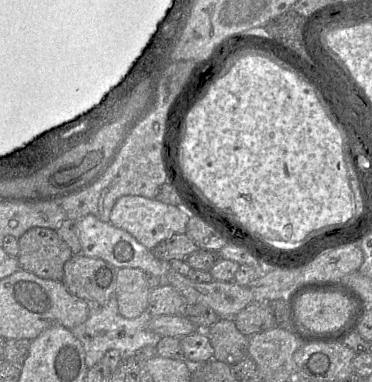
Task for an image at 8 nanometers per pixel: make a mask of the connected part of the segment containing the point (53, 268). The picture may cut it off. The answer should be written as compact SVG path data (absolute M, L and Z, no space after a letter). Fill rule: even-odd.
M32 228L19 239L20 269L43 279L62 281L64 265L73 256L56 230Z

